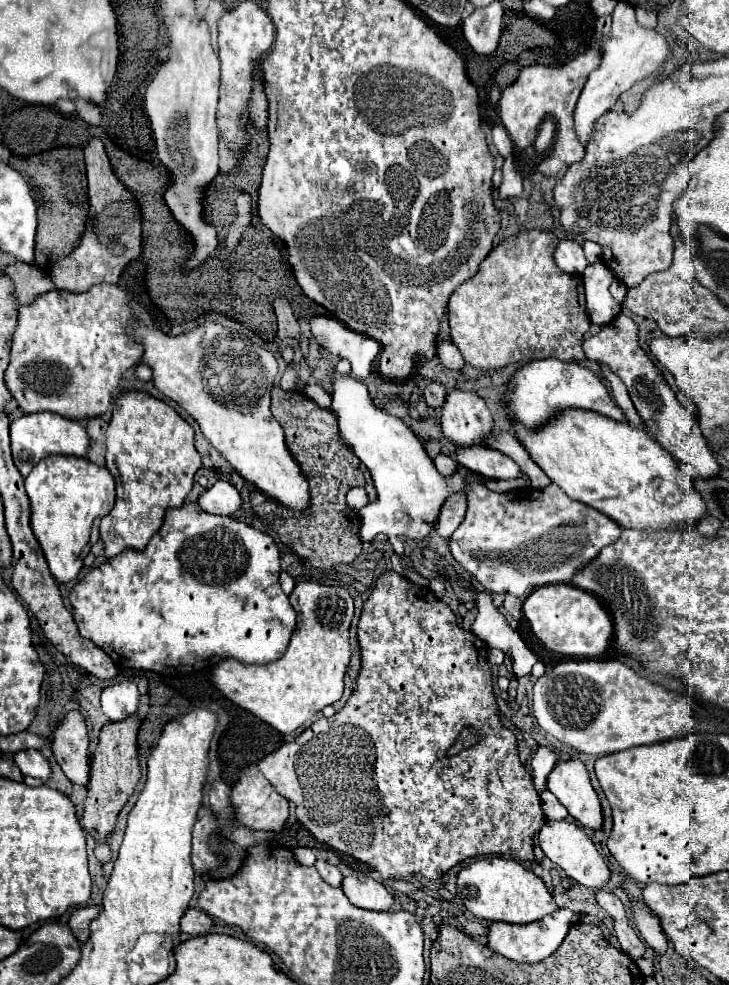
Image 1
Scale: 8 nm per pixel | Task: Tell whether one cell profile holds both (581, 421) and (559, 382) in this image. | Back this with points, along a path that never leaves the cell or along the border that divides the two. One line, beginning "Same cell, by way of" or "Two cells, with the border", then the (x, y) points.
Two cells, with the border (551, 423), (557, 417), (562, 416), (567, 409), (585, 410), (589, 411), (589, 413), (598, 413), (603, 417), (609, 418)

